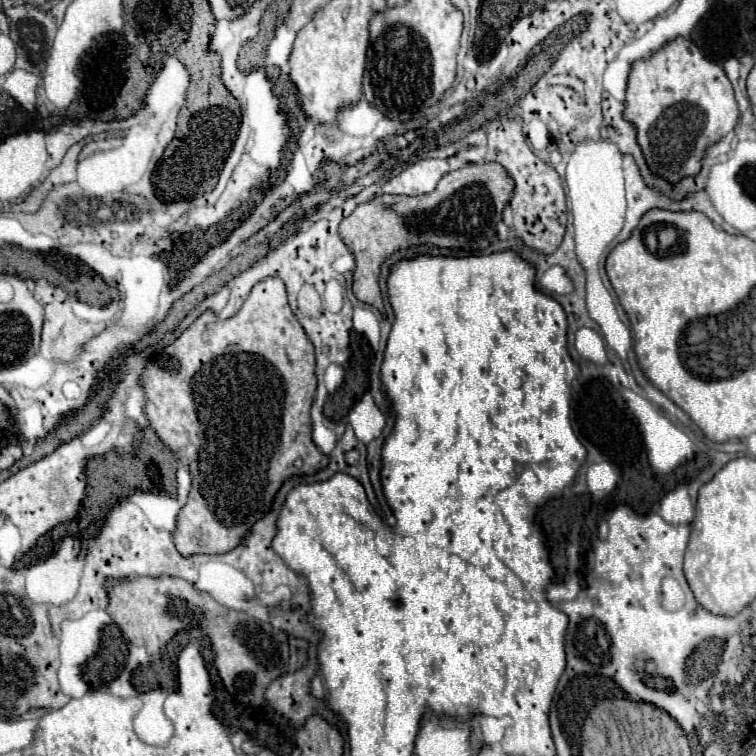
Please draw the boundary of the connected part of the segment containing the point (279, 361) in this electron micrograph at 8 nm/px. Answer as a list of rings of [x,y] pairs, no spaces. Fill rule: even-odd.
[[[267,277],[259,281],[243,307],[229,319],[219,319],[213,311],[199,315],[171,345],[147,359],[141,387],[145,393],[145,417],[175,457],[189,465],[193,477],[189,499],[181,507],[173,531],[173,541],[181,555],[231,551],[241,543],[249,527],[269,511],[285,477],[315,473],[329,463],[329,457],[311,439],[309,409],[317,389],[313,343],[295,319],[281,279]],[[199,409],[205,409],[205,415]]]

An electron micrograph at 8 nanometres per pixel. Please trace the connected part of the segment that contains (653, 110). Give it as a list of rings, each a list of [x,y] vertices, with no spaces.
[[[683,37],[665,43],[659,51],[655,51],[655,55],[649,55],[647,59],[639,59],[633,63],[629,71],[625,105],[625,119],[635,125],[637,141],[645,153],[651,171],[663,175],[671,183],[679,181],[685,175],[695,175],[701,169],[699,161],[705,155],[705,149],[729,131],[733,131],[739,117],[733,85],[727,79],[723,67],[707,59],[691,39]]]

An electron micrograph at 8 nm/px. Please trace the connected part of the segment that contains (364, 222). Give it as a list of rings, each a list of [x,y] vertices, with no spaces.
[[[469,163],[463,169],[443,175],[435,191],[417,197],[377,195],[345,217],[339,225],[339,237],[355,255],[353,293],[359,301],[369,303],[383,311],[383,299],[379,291],[381,263],[395,249],[407,249],[409,245],[429,245],[443,249],[461,249],[465,255],[481,253],[497,233],[497,223],[505,203],[511,199],[513,181],[499,163]]]

